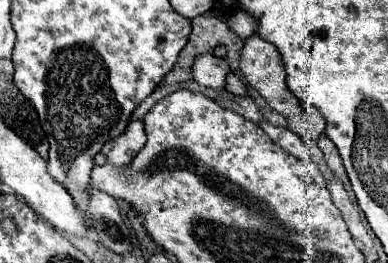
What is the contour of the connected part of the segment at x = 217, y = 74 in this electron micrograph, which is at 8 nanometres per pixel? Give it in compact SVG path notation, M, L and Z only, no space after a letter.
M205 54L199 56L197 62L193 62L193 80L205 88L223 90L227 74L229 74L229 64L223 58Z

